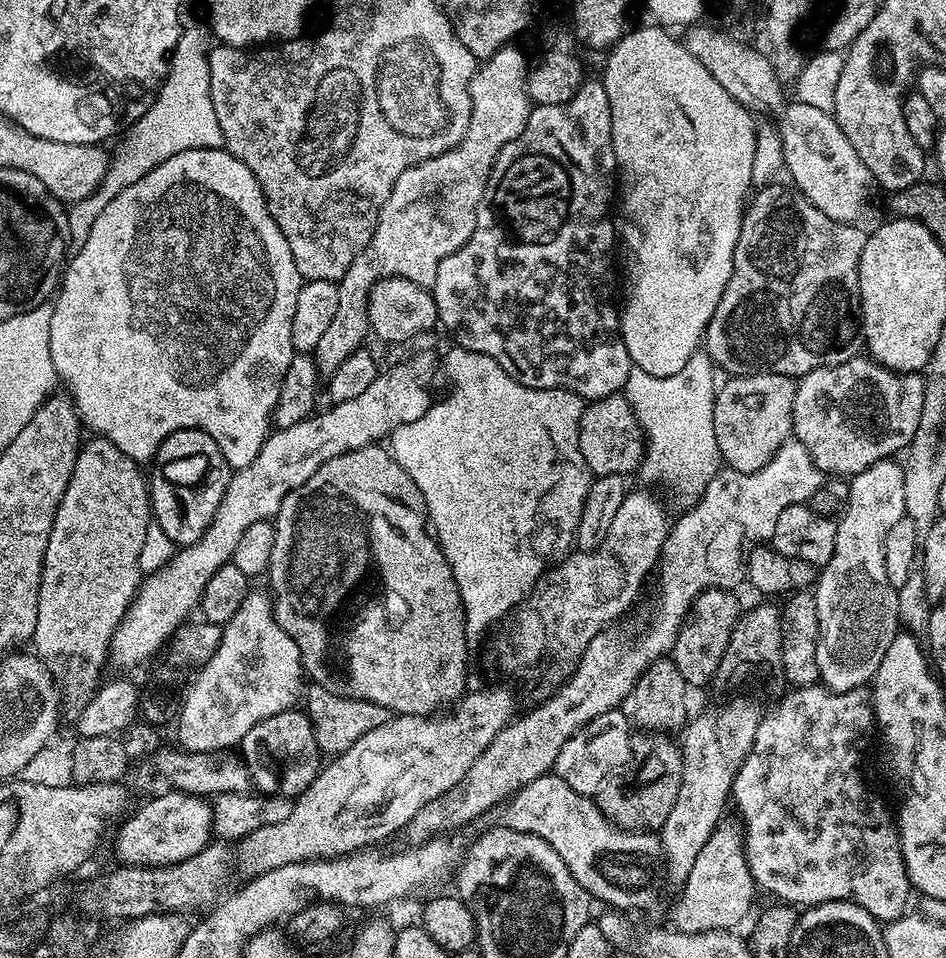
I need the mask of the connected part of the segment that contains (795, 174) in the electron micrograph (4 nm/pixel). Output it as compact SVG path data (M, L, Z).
M797 103L781 112L778 127L782 134L785 169L787 173L790 172L795 182L793 185L800 194L807 197L816 209L822 210L832 221L838 221L841 224L861 223L860 220L870 212L871 175L833 115L822 111L820 107Z

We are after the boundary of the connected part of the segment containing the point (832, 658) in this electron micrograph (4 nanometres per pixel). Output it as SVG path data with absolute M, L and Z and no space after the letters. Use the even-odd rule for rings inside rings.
M889 458L874 462L866 470L851 477L848 486L848 505L836 525L834 554L830 562L819 569L814 585L814 595L818 606L818 630L820 637L816 643L818 670L823 687L833 692L845 692L851 688L863 688L875 676L882 657L890 650L896 633L902 628L902 596L886 578L886 558L884 543L886 533L905 516L906 490L904 489L904 470L895 459Z

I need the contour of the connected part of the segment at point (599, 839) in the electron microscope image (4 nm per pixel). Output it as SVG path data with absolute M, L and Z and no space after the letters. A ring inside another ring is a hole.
M547 774L534 778L528 785L522 786L503 801L499 809L499 823L506 828L519 832L529 832L554 846L566 862L570 874L588 891L589 897L601 900L612 910L638 910L638 886L628 886L628 878L596 878L592 876L592 858L602 850L658 850L664 852L660 845L660 837L654 832L629 832L610 823L600 813L600 807L590 796L578 794L562 778L555 774Z

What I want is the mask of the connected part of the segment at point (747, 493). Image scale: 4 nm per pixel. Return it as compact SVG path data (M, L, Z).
M790 438L784 445L777 450L774 458L770 458L770 462L766 462L766 466L762 466L762 470L754 470L753 472L733 472L731 470L721 470L716 473L716 477L705 486L704 491L699 493L696 508L692 508L689 512L684 512L680 517L675 517L674 523L671 525L668 537L664 543L664 549L660 551L660 558L658 561L658 573L660 572L660 605L652 612L652 621L648 624L648 633L645 636L640 636L630 640L628 637L611 636L611 631L605 630L599 632L590 642L591 648L604 648L604 688L608 688L608 692L612 692L612 688L616 688L616 684L612 684L612 680L620 680L620 692L626 693L627 697L633 695L633 688L636 685L636 680L643 675L652 663L660 657L667 657L671 653L674 642L678 638L678 630L683 626L685 620L688 619L688 612L692 609L692 603L698 598L698 594L702 594L708 588L727 588L729 590L735 589L735 584L744 584L746 580L746 561L748 553L753 546L759 545L761 542L771 541L777 525L778 518L781 517L782 512L792 504L807 505L812 499L814 490L818 490L818 486L822 486L826 479L826 474L814 462L814 458L810 458L810 454L806 450L806 446L802 446L802 442L795 438Z

